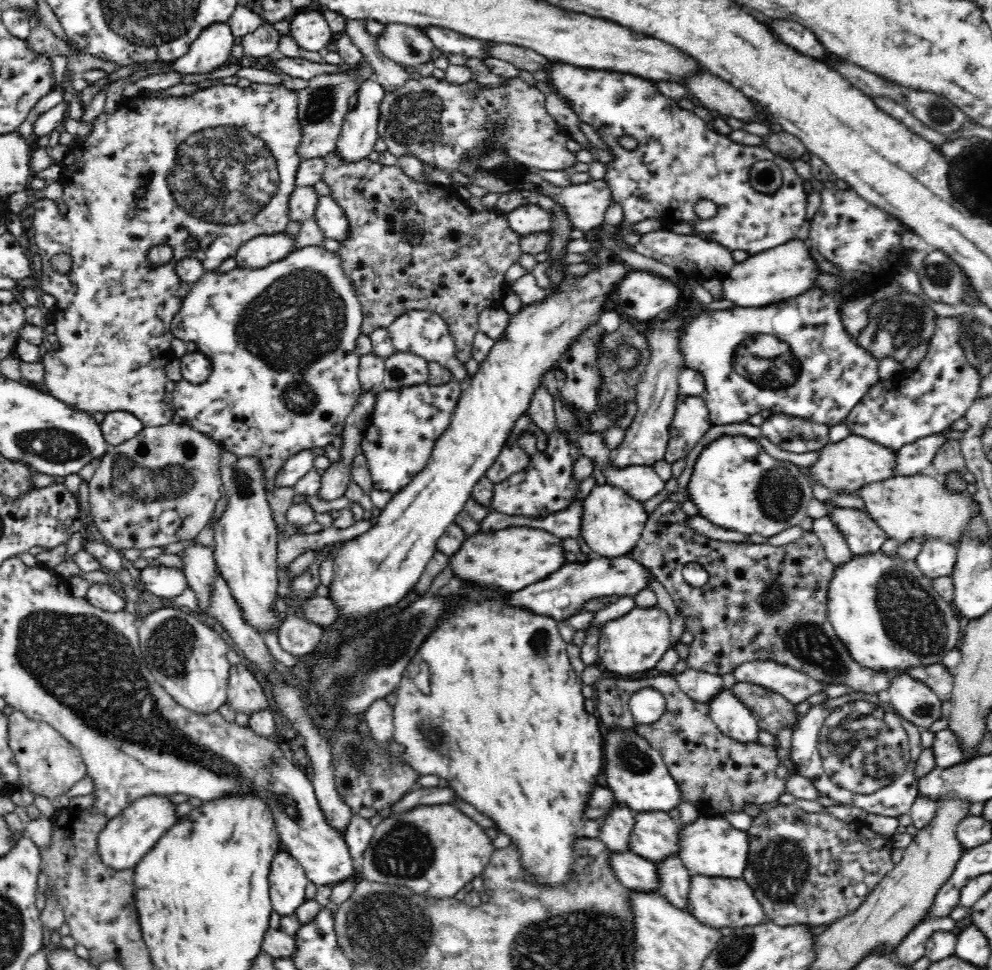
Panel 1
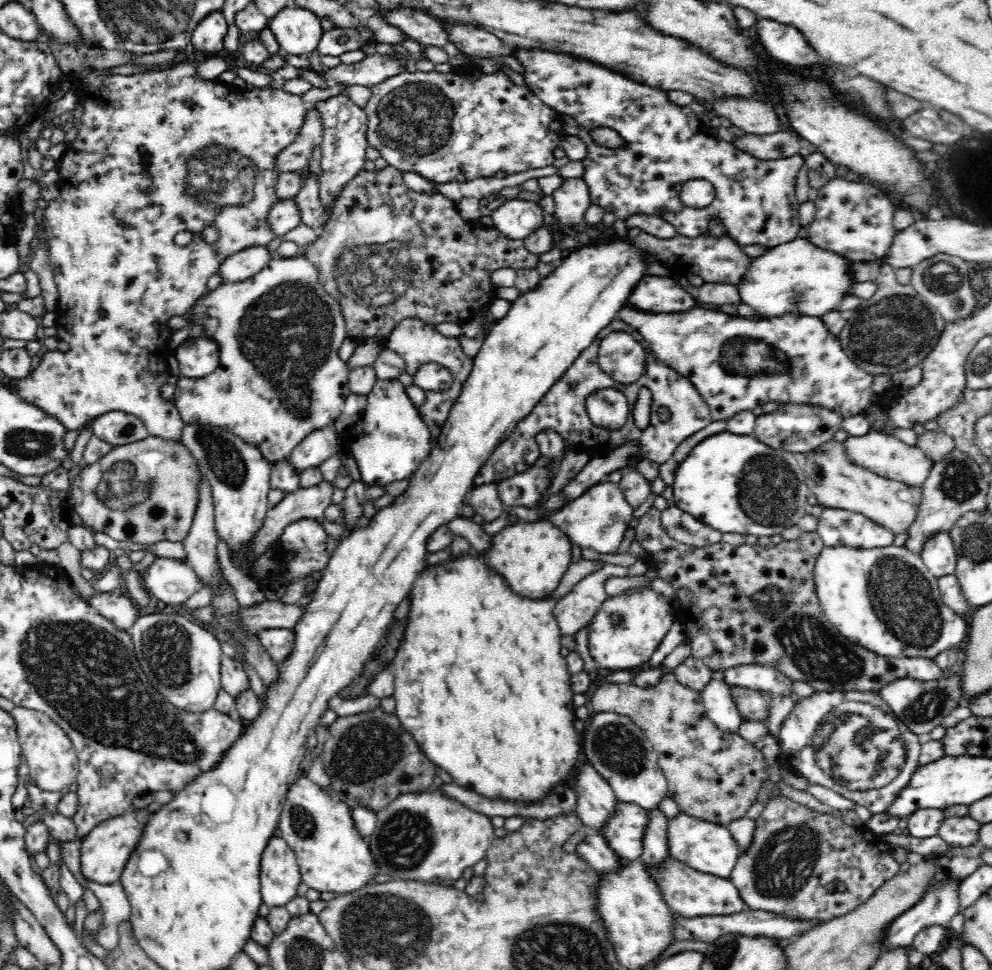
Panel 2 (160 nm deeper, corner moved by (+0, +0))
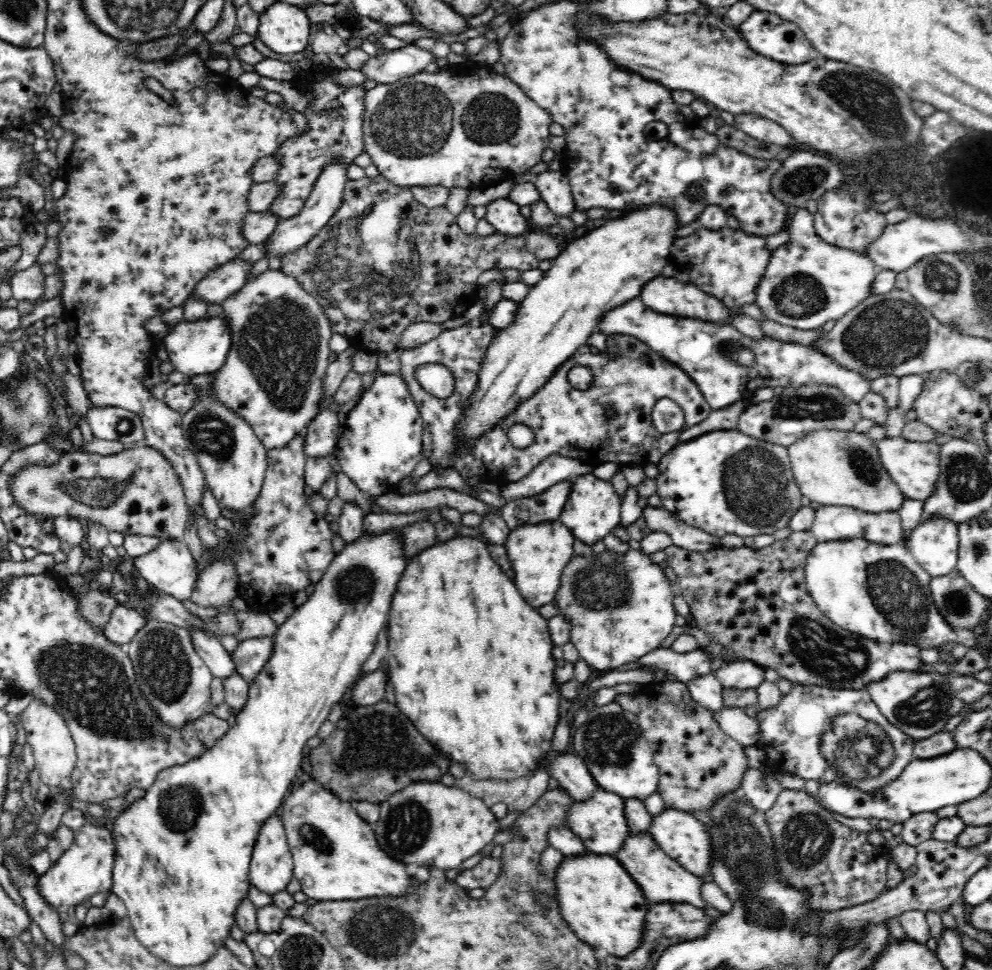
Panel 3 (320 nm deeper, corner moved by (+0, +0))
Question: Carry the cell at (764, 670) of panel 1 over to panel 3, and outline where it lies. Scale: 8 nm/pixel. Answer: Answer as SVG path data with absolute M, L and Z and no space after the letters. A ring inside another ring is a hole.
M730 661L713 674L726 688L755 689L763 681L761 667L752 661Z

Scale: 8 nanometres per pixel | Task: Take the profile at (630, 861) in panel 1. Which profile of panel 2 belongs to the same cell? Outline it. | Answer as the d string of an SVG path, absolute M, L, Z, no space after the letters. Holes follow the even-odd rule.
M592 832L576 845L574 854L584 859L598 873L612 873L624 862L614 855L602 836Z

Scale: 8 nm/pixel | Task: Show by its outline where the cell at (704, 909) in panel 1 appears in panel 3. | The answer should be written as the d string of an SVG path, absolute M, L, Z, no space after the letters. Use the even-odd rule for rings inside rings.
M629 832L624 845L616 852L618 859L626 873L642 889L642 895L650 903L688 903L698 908L706 906L700 895L700 887L704 884L701 877L695 876L680 867L676 860L669 858L656 841L647 832Z

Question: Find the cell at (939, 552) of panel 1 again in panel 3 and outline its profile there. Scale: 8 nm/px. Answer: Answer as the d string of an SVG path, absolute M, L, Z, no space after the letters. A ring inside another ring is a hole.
M934 516L921 520L910 532L904 545L931 577L944 576L957 568L958 529L959 524L952 520Z

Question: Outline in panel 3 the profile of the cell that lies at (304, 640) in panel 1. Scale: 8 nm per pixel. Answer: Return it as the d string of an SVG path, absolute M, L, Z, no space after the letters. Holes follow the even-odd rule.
M250 638L238 643L232 652L228 652L235 666L234 671L246 682L252 682L272 654L272 646L271 638Z

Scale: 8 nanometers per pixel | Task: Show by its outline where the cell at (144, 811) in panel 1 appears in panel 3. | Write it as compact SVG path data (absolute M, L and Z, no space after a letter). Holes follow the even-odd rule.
M84 825L75 831L75 840L71 848L39 876L38 893L57 914L63 906L77 908L90 901L94 894L111 891L114 864L115 846L110 830L105 826Z

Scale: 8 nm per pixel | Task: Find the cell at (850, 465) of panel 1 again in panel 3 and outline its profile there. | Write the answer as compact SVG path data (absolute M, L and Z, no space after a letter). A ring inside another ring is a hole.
M902 437L876 441L881 463L904 494L905 499L928 501L936 494L941 473L940 445L933 442L912 442Z

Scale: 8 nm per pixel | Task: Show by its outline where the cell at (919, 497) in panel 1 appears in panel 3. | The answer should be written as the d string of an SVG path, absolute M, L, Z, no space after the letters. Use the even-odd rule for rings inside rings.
M819 429L786 446L792 480L803 496L821 506L851 507L868 513L896 511L905 502L904 494L880 460L876 441L858 432Z

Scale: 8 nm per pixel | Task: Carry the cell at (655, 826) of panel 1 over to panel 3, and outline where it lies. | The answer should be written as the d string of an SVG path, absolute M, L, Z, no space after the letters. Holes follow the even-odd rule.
M597 786L590 798L575 800L570 796L570 806L566 808L566 822L564 826L578 836L588 852L598 855L616 855L624 845L629 828L624 817L624 803L622 797Z

